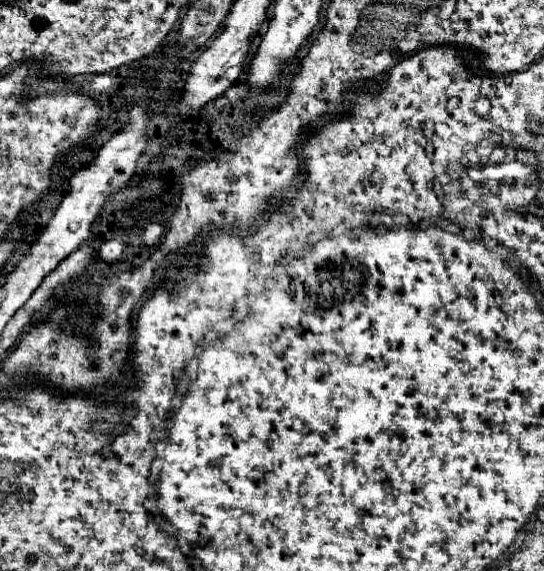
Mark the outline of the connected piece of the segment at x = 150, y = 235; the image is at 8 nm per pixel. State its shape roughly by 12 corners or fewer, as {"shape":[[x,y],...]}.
{"shape":[[159,223],[141,227],[145,245],[157,245],[161,241],[163,227]]}

